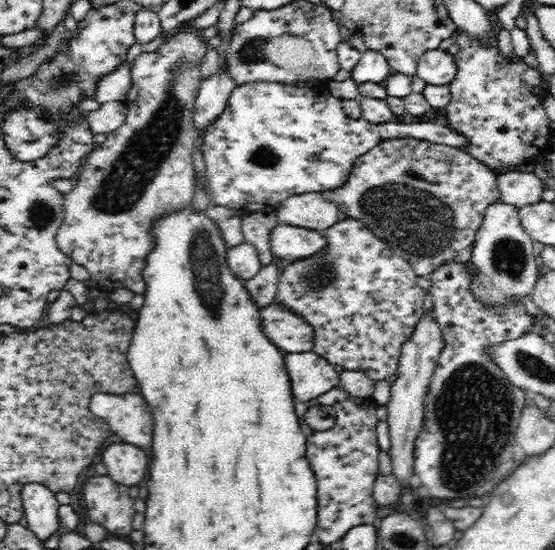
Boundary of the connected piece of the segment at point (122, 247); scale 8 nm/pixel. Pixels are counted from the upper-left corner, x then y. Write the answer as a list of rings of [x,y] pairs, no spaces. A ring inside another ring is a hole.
[[[191,20],[182,22],[180,27],[182,32],[168,38],[158,52],[135,56],[131,68],[132,88],[124,100],[128,108],[124,124],[118,130],[107,133],[106,140],[89,152],[77,184],[63,196],[65,214],[55,238],[58,248],[74,263],[84,266],[90,280],[110,293],[118,288],[128,288],[135,295],[144,294],[145,282],[141,278],[141,269],[150,250],[150,222],[170,209],[185,206],[193,198],[196,176],[191,154],[194,146],[198,146],[193,108],[203,80],[200,63],[212,48],[208,40],[200,37],[201,30],[191,26]],[[112,276],[114,280],[122,280],[122,284],[112,284]]]

